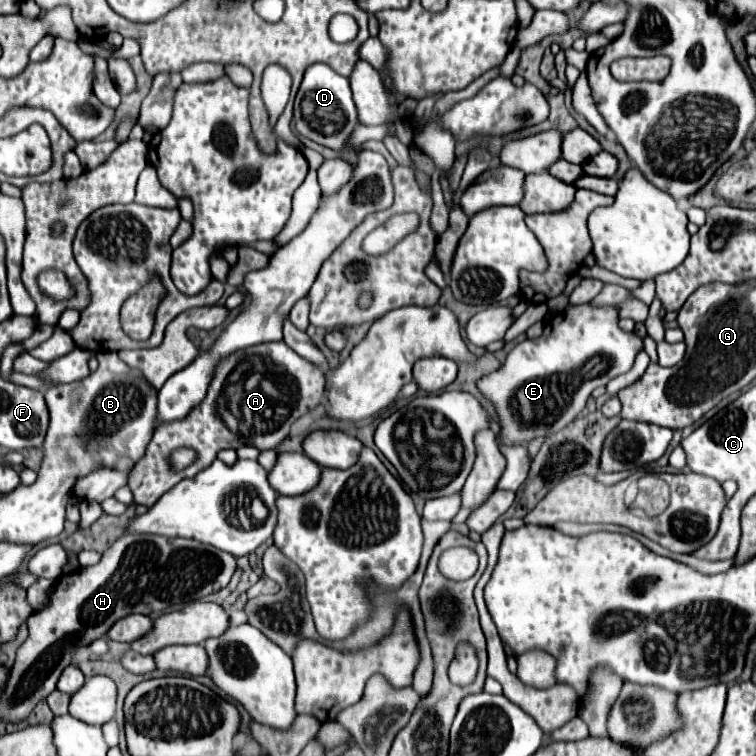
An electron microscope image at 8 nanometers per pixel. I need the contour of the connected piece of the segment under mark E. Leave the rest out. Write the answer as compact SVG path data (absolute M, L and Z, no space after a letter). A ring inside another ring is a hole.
M590 303L570 305L562 313L554 315L538 339L526 339L518 343L500 365L500 369L490 375L480 377L478 389L494 405L496 421L500 425L500 443L502 445L528 445L536 437L550 437L562 431L576 415L584 409L592 391L600 385L606 385L616 375L626 373L642 349L642 339L636 333L622 333L618 327L618 309L616 307L594 307Z

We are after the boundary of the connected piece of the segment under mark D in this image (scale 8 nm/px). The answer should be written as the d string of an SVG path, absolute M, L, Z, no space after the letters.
M324 63L310 65L304 73L302 85L294 101L294 125L298 133L324 147L344 149L344 141L354 131L356 123L358 123L358 115L356 115L356 107L352 101L348 79L338 75L332 67Z

